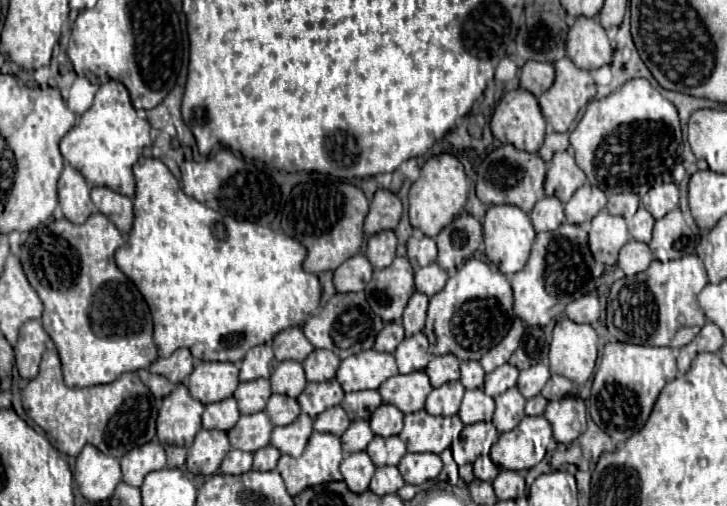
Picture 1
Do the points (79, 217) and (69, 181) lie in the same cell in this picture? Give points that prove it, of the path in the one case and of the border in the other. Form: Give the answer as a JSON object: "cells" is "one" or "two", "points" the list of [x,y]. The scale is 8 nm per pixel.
{"cells":"one","points":[[80,183]]}

